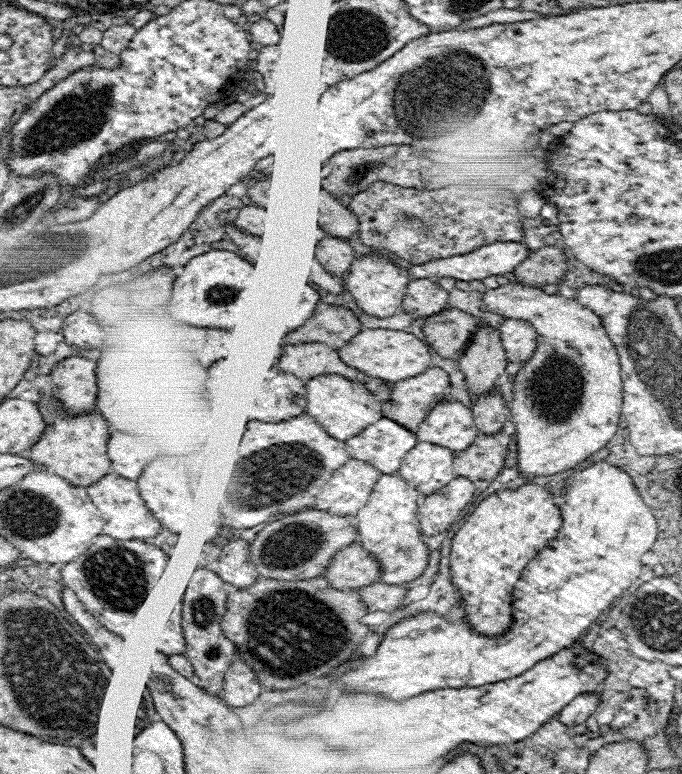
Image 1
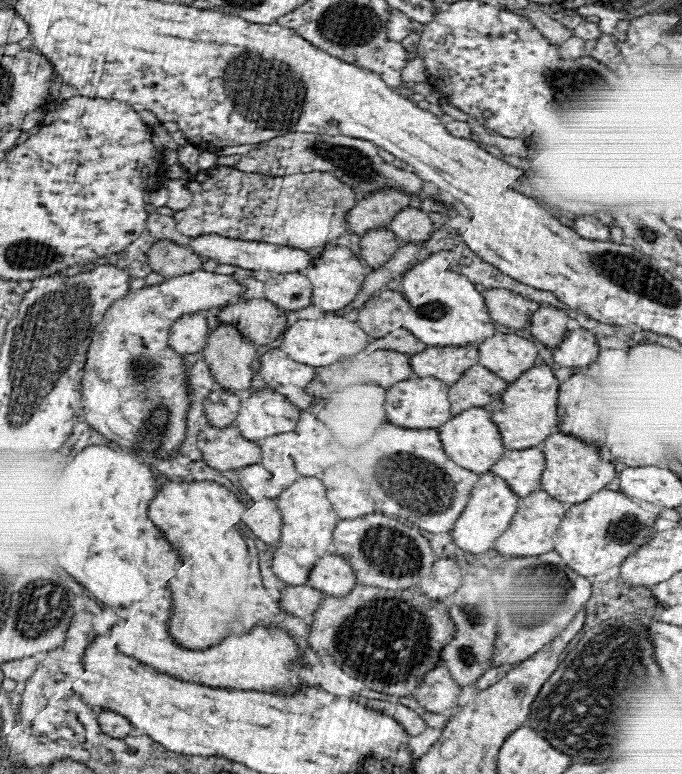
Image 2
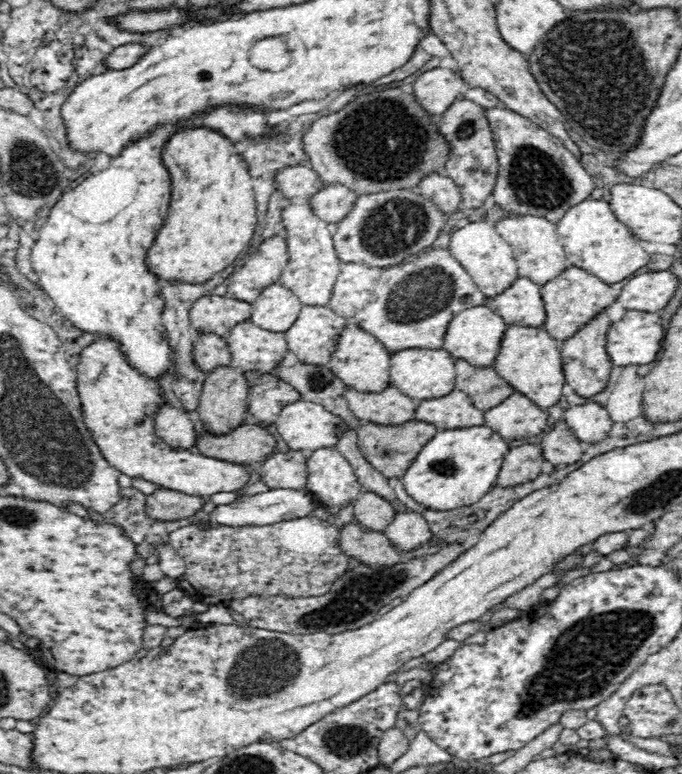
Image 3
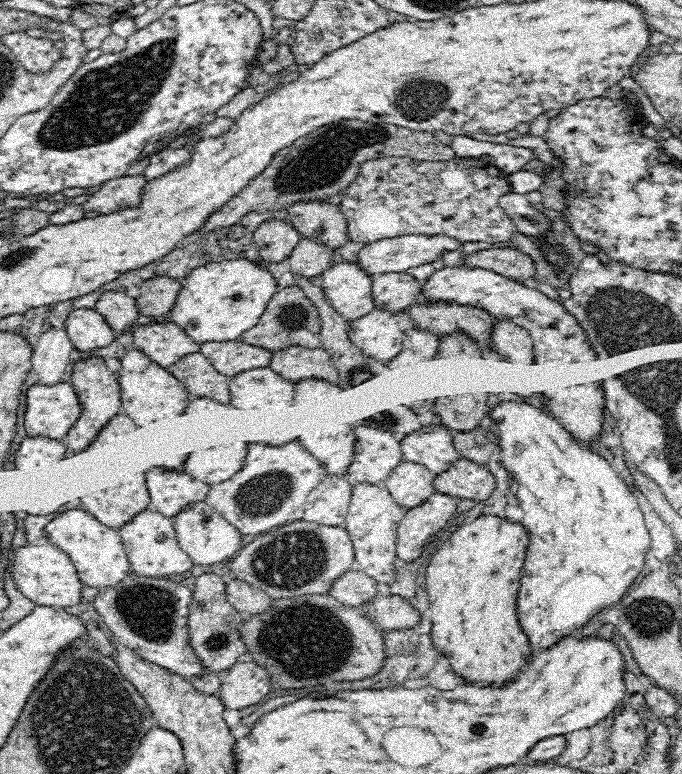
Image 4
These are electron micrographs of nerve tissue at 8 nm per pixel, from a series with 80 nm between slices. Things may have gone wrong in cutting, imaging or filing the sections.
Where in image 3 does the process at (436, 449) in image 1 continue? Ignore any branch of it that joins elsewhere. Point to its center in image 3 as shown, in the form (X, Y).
(274, 309)

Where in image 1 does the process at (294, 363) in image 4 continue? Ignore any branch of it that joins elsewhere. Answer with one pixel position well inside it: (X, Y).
(307, 361)

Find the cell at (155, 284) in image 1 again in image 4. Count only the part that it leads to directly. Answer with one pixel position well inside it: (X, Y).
(156, 297)

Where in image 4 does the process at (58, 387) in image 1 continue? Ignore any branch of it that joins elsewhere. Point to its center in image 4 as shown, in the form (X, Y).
(98, 389)

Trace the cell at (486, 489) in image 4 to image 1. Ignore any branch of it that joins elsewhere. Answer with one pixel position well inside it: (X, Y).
(486, 458)

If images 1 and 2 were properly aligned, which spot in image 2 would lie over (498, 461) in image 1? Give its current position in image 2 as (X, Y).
(214, 447)

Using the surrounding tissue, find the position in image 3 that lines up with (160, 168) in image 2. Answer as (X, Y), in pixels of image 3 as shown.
(157, 602)

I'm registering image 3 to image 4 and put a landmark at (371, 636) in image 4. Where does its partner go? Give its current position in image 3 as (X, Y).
(310, 156)

